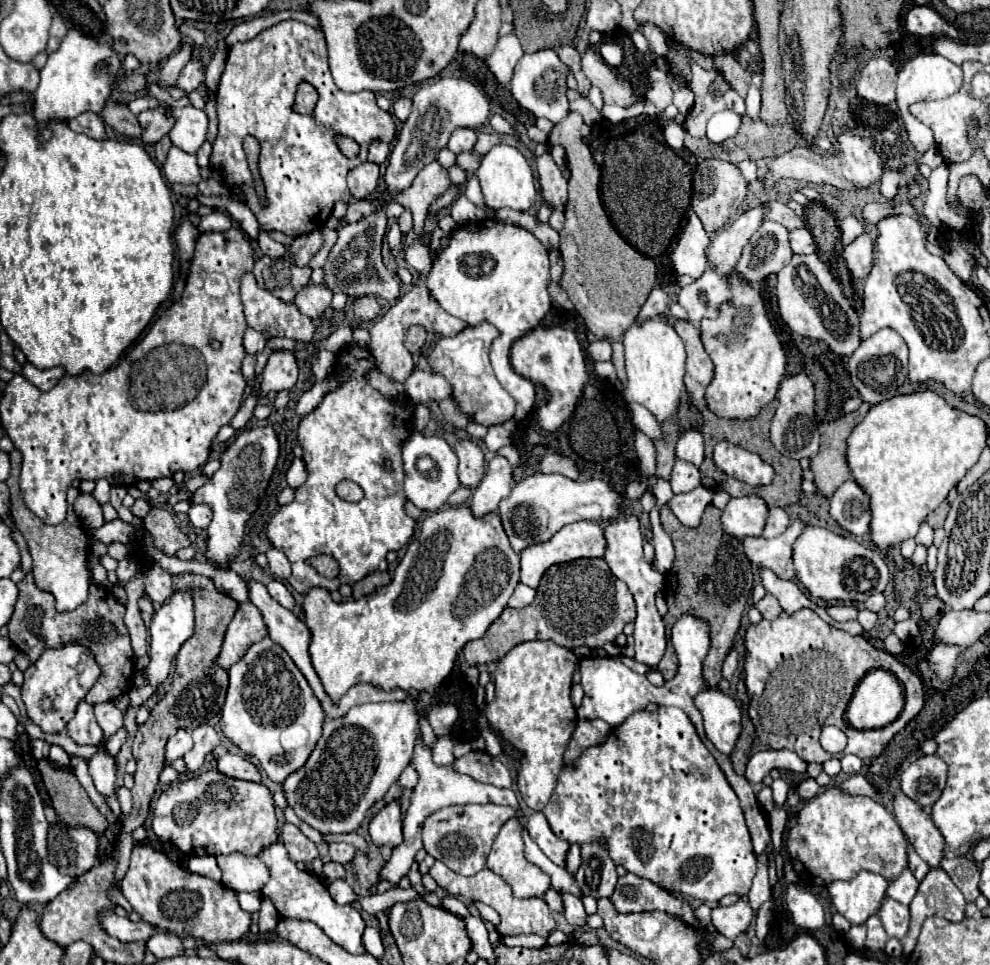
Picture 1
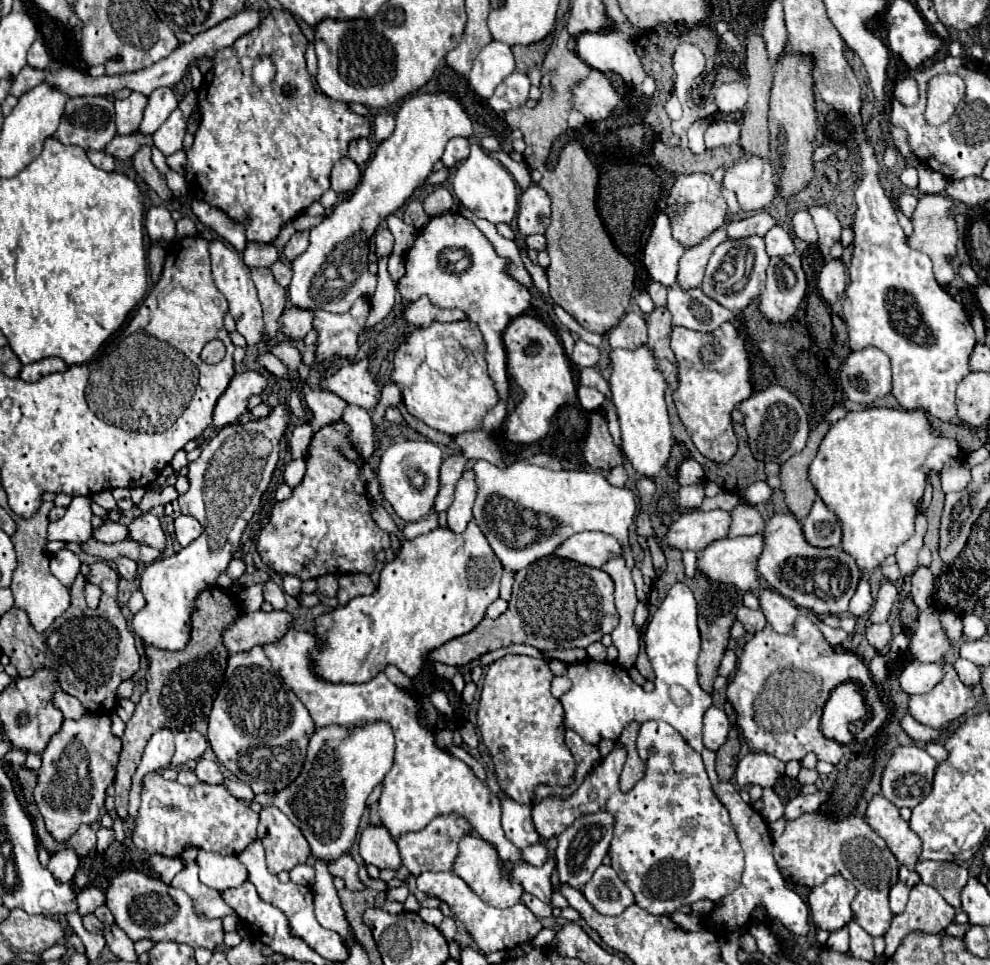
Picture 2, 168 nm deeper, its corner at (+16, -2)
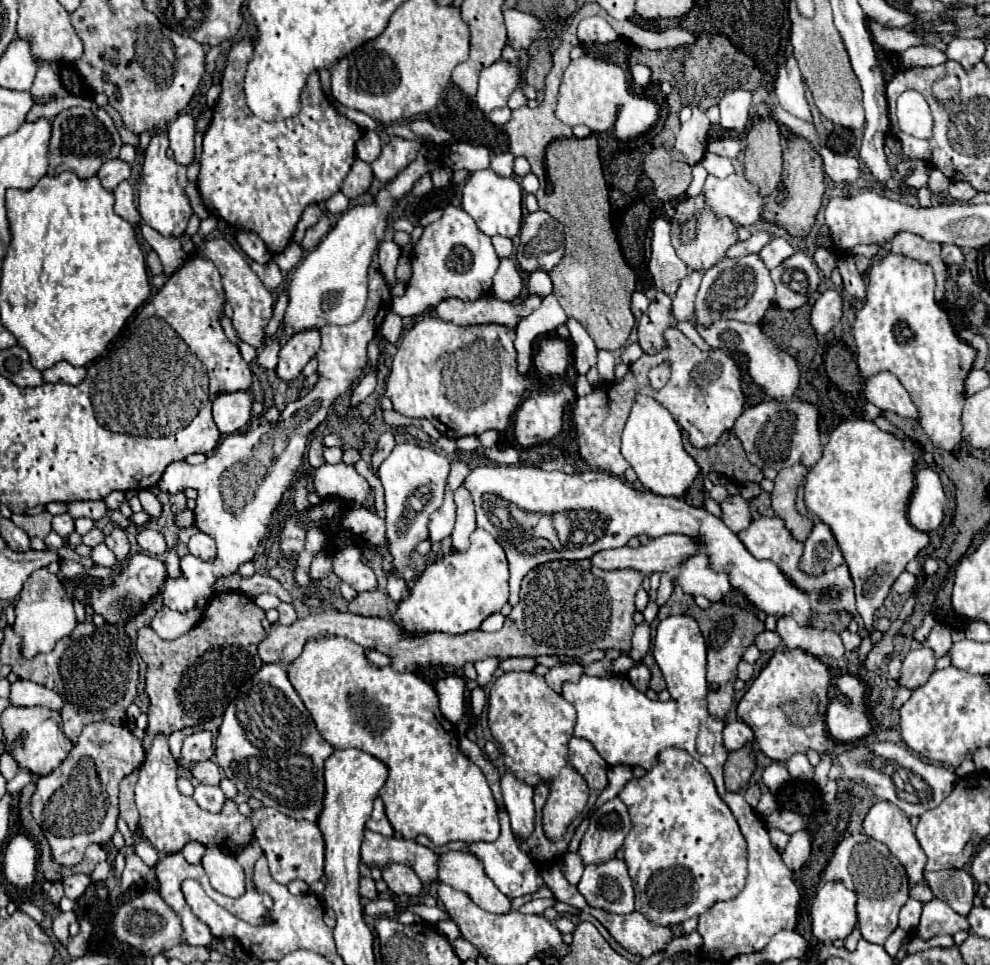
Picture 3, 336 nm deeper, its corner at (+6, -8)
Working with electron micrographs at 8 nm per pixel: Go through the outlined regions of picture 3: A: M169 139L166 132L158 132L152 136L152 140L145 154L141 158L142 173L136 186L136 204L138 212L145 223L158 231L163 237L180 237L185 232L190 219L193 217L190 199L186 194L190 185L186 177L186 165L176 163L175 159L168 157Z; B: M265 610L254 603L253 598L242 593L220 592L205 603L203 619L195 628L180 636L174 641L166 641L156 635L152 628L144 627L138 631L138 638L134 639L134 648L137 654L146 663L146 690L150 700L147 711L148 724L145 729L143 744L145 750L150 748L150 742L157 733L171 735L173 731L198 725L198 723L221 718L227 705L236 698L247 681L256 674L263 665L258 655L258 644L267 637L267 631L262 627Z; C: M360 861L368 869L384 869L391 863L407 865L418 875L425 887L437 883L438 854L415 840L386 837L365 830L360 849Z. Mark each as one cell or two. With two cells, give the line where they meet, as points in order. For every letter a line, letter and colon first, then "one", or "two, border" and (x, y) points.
A: one
B: one
C: one

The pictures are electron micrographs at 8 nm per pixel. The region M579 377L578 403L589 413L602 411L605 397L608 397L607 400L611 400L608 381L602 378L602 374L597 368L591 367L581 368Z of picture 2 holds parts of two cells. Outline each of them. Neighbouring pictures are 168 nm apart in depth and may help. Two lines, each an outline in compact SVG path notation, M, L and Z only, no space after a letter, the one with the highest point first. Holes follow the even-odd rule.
M581 368L579 377L579 385L585 385L585 387L592 387L593 389L598 389L598 391L600 391L600 393L602 393L604 397L608 397L607 400L611 400L610 385L608 384L608 381L602 378L602 374L597 368Z
M585 385L577 386L577 400L578 403L587 412L597 412L602 411L602 404L605 402L605 397L598 391L598 389L593 389L592 387L585 387Z

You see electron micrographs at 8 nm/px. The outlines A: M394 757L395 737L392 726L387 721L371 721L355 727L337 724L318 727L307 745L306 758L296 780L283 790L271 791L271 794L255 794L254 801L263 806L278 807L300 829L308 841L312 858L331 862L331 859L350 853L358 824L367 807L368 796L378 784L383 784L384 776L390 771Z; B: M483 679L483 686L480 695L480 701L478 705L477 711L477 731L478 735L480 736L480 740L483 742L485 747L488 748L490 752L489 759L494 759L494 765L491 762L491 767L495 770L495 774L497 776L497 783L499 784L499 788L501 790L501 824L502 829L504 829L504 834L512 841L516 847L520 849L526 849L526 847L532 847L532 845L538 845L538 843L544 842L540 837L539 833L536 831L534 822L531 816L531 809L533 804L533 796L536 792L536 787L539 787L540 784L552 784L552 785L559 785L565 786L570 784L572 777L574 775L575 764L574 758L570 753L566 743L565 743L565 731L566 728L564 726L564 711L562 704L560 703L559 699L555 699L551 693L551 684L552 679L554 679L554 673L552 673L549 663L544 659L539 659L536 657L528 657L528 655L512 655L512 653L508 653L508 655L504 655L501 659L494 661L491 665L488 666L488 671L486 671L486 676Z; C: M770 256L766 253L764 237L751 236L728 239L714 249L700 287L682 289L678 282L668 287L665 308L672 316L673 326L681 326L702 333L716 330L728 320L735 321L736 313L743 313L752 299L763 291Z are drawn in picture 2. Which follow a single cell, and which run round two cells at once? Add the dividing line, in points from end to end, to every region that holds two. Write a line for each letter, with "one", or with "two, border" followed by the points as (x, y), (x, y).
A: one
B: two, border (501, 795), (509, 796), (517, 802), (531, 806)
C: two, border (700, 286), (709, 297), (735, 313)

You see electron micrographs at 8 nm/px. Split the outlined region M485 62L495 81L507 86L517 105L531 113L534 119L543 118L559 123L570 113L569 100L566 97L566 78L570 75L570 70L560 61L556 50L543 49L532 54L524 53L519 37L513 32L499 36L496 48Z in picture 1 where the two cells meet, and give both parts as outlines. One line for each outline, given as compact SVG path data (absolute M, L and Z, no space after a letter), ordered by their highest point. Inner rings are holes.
M514 32L509 35L499 36L496 48L485 60L488 69L490 69L499 85L508 87L511 84L514 68L524 54L519 37L516 37Z
M543 49L536 53L525 53L514 68L509 92L511 97L523 110L531 113L534 119L549 119L552 123L559 123L570 113L569 100L566 97L566 78L570 75L569 67L564 65L556 50Z

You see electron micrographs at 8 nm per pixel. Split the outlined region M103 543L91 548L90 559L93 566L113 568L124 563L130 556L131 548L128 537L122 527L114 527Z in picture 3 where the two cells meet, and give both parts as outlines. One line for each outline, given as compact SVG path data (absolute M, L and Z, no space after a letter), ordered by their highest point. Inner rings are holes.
M114 527L113 530L114 531L106 536L103 543L105 543L107 547L115 553L117 557L117 564L119 565L128 559L131 553L131 548L128 543L128 537L124 532L125 529L122 527Z
M100 543L91 548L90 559L92 559L93 566L104 566L113 568L117 566L117 557L114 552L107 547L105 543Z

